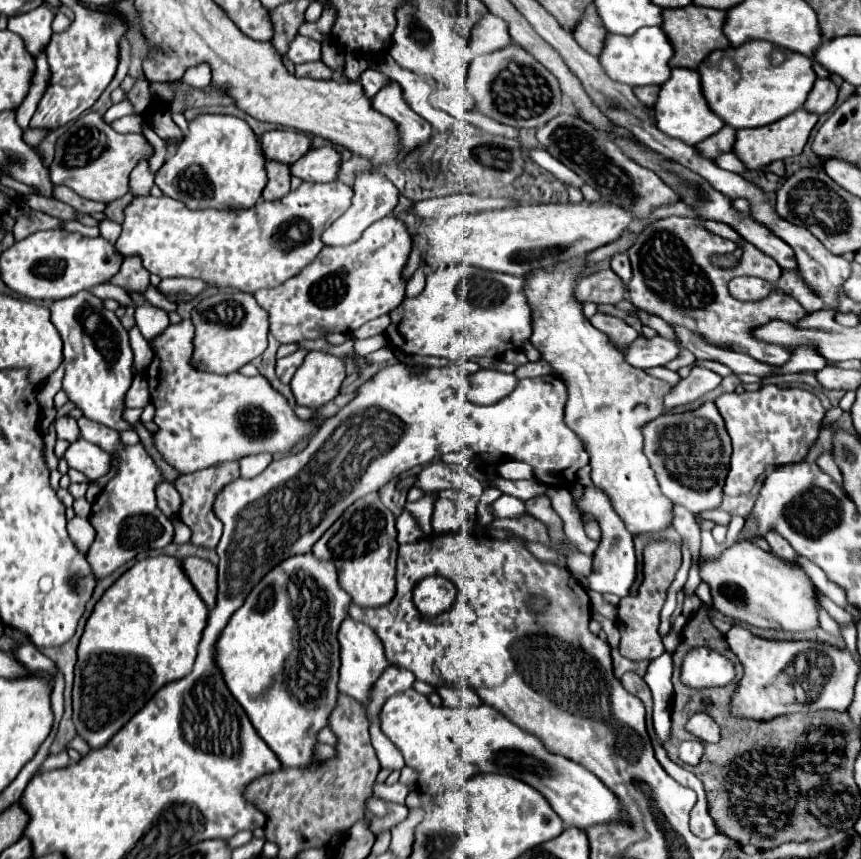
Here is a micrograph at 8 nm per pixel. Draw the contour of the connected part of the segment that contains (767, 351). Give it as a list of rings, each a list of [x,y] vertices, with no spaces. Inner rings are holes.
[[[664,218],[662,222],[654,222],[646,226],[636,238],[636,242],[628,248],[628,256],[632,262],[632,280],[628,284],[630,302],[638,310],[646,310],[664,318],[666,322],[680,322],[682,326],[702,334],[718,348],[736,350],[748,354],[758,362],[766,362],[770,366],[782,366],[790,358],[790,350],[782,350],[782,346],[770,346],[758,342],[752,336],[752,330],[770,322],[770,320],[786,320],[798,322],[806,312],[802,306],[782,294],[772,292],[770,298],[774,300],[760,300],[760,302],[740,302],[728,294],[728,282],[734,276],[756,276],[768,282],[776,282],[782,274],[780,266],[760,252],[750,242],[742,242],[742,262],[740,266],[732,268],[730,272],[718,272],[710,266],[712,254],[728,254],[736,250],[736,242],[724,240],[708,230],[688,224],[686,218]]]

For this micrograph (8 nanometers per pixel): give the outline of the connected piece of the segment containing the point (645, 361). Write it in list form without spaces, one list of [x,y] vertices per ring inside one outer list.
[[[638,336],[630,348],[622,350],[626,354],[628,364],[634,368],[652,368],[652,366],[664,366],[676,356],[680,356],[680,348],[676,346],[674,340],[656,336],[652,340]]]

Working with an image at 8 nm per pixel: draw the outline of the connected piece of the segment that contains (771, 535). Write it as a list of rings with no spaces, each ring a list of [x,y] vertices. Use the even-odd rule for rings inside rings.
[[[774,530],[769,531],[764,538],[770,545],[772,551],[778,556],[784,556],[784,558],[788,558],[788,560],[792,560],[792,562],[794,562],[794,558],[798,556],[798,554],[794,552],[794,548],[790,548],[788,542]]]

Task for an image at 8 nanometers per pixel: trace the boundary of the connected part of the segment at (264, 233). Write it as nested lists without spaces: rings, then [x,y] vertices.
[[[336,180],[336,182],[330,182],[330,184],[302,182],[302,184],[298,186],[298,190],[292,190],[292,192],[286,194],[284,198],[273,202],[260,200],[256,203],[254,208],[246,208],[246,210],[216,210],[216,208],[188,210],[182,202],[178,202],[178,200],[174,200],[174,198],[168,198],[168,196],[160,196],[160,198],[154,198],[154,196],[150,196],[150,198],[134,198],[132,204],[126,208],[126,220],[124,220],[124,224],[122,224],[122,234],[118,236],[118,240],[116,240],[114,246],[116,246],[118,252],[120,252],[122,256],[126,256],[126,258],[128,258],[128,256],[140,256],[142,266],[144,266],[150,274],[158,274],[160,278],[170,278],[170,276],[202,278],[202,280],[206,280],[208,284],[214,284],[214,286],[218,286],[218,288],[234,288],[234,290],[242,290],[242,292],[254,294],[254,292],[260,290],[260,288],[274,288],[274,286],[286,282],[288,278],[296,276],[308,262],[312,262],[312,260],[318,256],[318,252],[322,250],[322,240],[320,240],[322,232],[324,232],[326,228],[330,228],[330,226],[334,224],[334,220],[338,220],[338,218],[348,210],[350,200],[352,200],[352,194],[354,194],[352,186],[346,186],[346,184],[342,184],[340,180]]]

